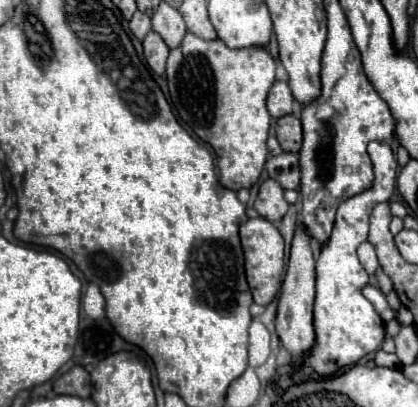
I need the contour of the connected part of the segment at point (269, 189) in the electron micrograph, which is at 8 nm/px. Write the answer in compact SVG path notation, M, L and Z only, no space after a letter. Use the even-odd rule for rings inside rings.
M267 179L261 185L259 195L255 199L255 209L263 219L267 219L271 223L279 223L285 217L285 213L289 209L289 203L285 201L283 189L281 189L281 185L277 181Z

